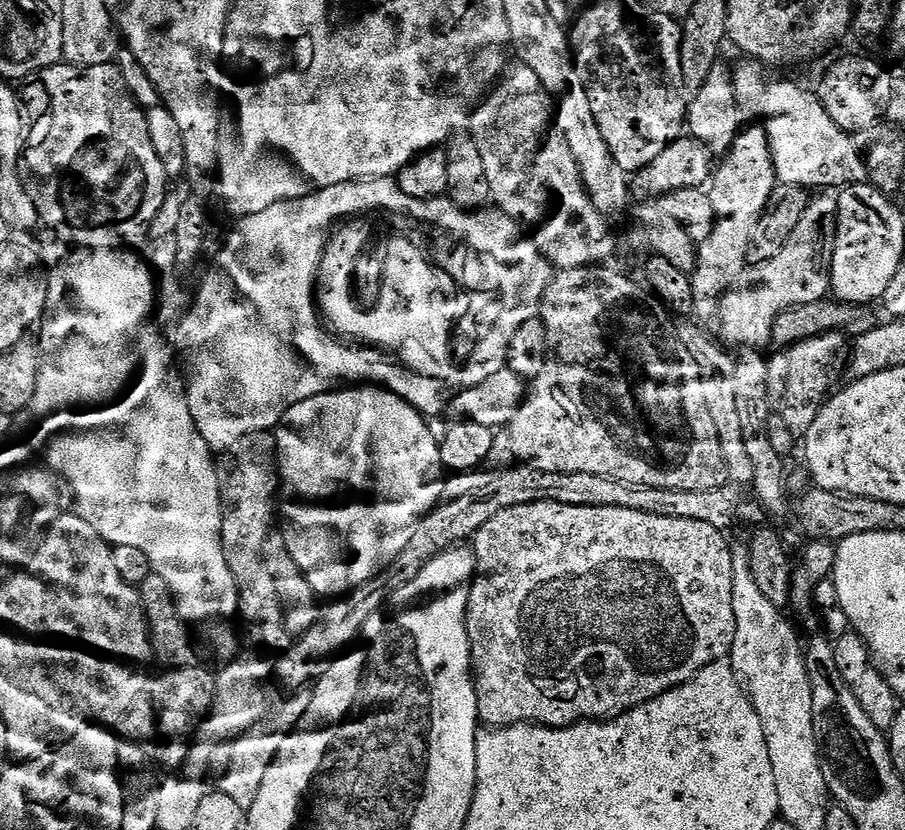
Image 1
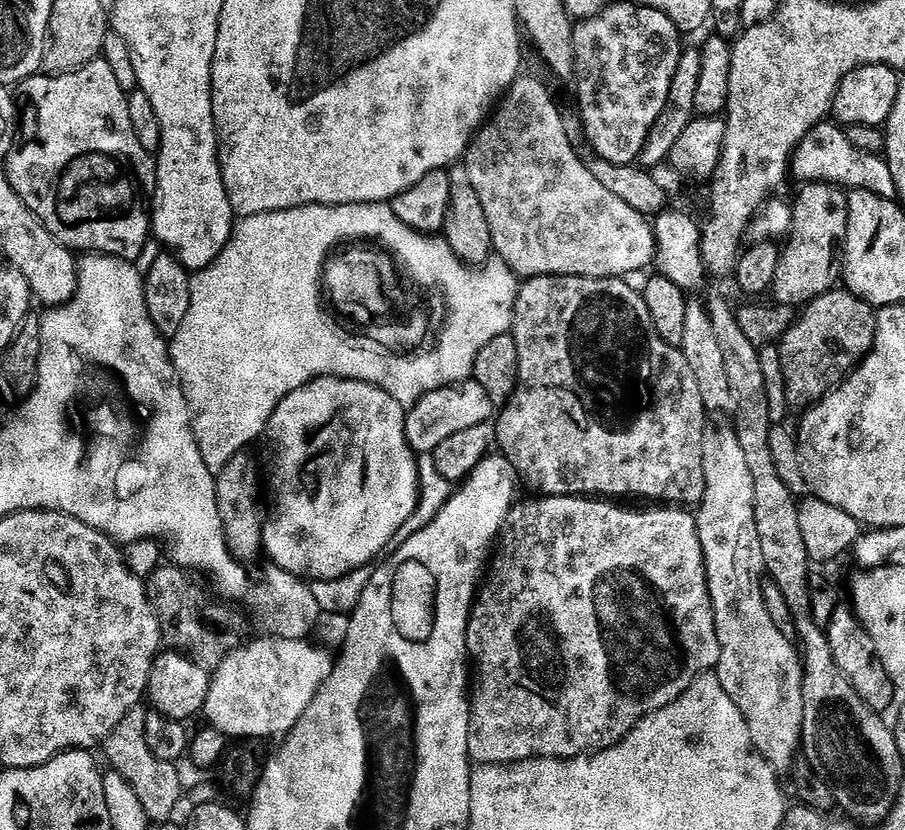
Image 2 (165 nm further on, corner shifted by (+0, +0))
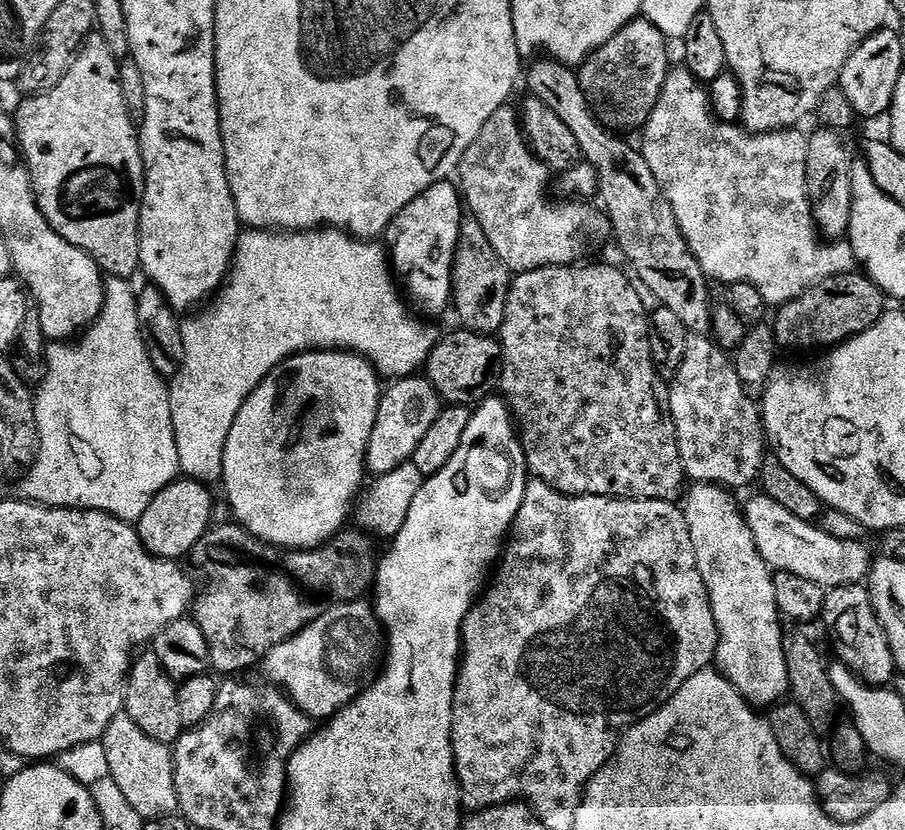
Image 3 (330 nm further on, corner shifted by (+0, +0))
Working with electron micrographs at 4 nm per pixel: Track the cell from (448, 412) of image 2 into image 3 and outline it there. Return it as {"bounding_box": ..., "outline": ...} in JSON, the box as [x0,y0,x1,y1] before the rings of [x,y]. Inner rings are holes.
{"bounding_box":[366,378,442,477],"outline":[[[400,378],[392,389],[385,391],[380,398],[374,430],[370,434],[366,468],[373,477],[385,476],[400,464],[411,461],[418,442],[426,436],[426,430],[434,424],[442,411],[441,393],[432,387],[426,378]]]}

